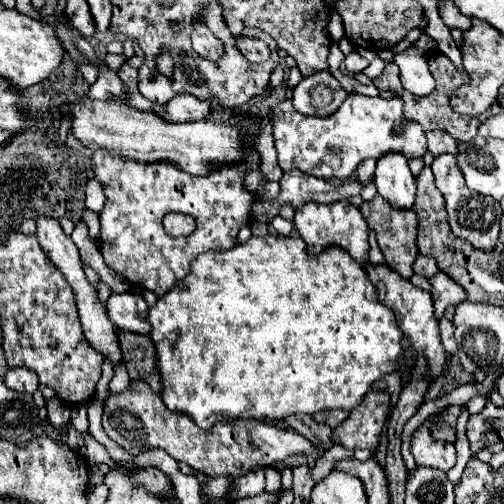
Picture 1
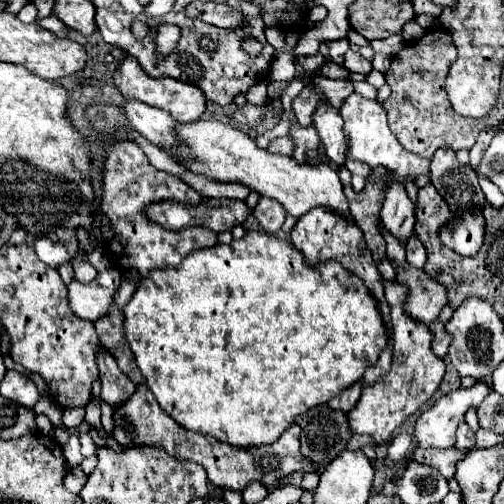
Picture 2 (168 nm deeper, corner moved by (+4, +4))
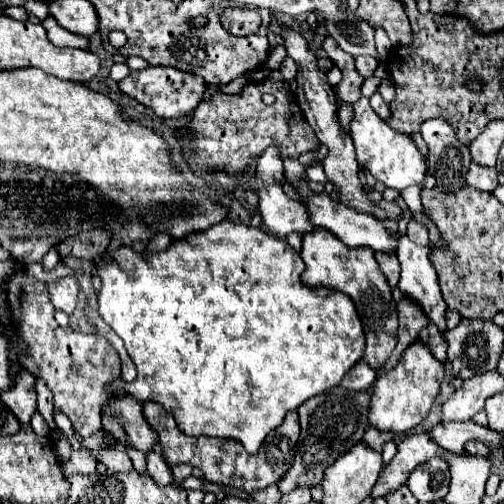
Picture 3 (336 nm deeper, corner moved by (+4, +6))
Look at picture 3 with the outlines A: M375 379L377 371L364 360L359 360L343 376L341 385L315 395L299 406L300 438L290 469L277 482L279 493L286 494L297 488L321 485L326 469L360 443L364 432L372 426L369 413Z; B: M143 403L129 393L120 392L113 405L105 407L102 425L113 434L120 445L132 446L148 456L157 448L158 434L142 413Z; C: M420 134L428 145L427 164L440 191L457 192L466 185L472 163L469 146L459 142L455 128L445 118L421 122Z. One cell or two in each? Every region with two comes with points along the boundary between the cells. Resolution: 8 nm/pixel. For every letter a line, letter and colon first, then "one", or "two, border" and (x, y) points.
A: two, border (341, 385), (354, 390), (360, 390), (370, 384), (372, 385)
B: one
C: one

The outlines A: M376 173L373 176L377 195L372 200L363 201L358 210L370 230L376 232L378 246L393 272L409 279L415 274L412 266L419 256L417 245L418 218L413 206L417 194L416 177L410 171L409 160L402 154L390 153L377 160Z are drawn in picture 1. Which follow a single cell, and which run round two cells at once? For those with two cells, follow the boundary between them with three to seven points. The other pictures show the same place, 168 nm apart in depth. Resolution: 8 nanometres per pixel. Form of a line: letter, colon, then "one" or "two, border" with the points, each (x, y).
A: two, border (377, 195), (379, 194), (396, 208), (412, 209)

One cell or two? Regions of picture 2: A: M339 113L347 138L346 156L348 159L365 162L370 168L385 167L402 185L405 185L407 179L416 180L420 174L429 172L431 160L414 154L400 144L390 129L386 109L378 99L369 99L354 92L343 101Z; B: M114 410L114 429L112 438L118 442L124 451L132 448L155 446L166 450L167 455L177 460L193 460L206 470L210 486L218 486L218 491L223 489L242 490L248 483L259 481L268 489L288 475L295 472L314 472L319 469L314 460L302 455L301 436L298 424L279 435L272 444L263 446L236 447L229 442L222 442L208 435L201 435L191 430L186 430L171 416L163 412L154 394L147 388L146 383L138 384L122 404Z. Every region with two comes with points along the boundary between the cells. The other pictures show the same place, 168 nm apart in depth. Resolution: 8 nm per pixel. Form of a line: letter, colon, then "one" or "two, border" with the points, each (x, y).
A: one
B: one

